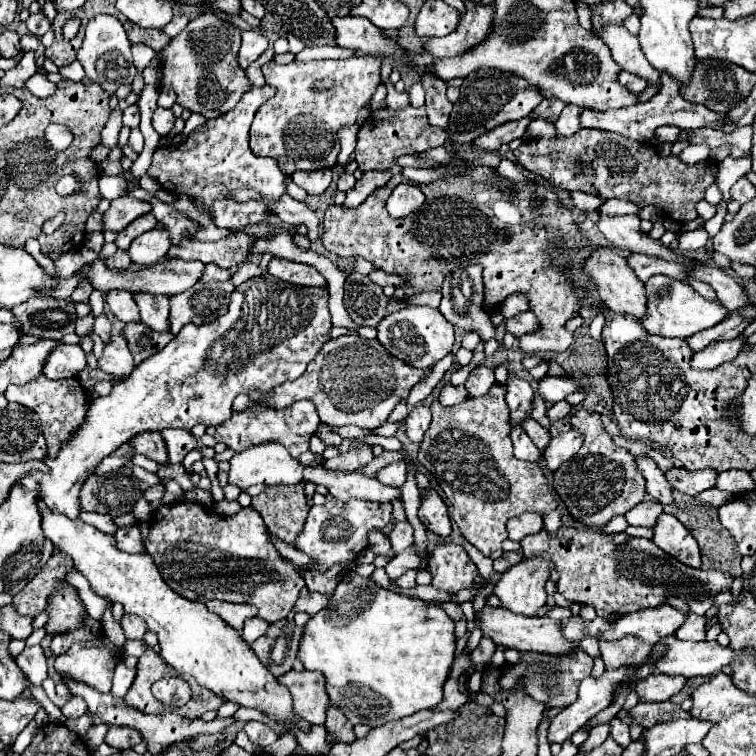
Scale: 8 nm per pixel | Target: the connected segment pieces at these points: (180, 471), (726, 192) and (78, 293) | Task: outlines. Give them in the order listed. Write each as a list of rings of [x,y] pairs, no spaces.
[[[170,465],[170,467],[160,467],[158,469],[158,475],[160,475],[160,479],[164,481],[164,479],[168,479],[168,477],[172,477],[172,479],[176,479],[178,483],[180,483],[180,487],[184,489],[184,491],[192,491],[196,485],[190,481],[190,475],[186,473],[186,469],[182,467],[182,465]]]
[[[726,157],[724,161],[716,163],[716,181],[714,181],[714,183],[716,183],[718,189],[722,191],[722,201],[720,201],[716,207],[726,205],[726,203],[730,201],[730,187],[732,187],[744,173],[748,173],[750,167],[752,167],[750,157],[746,157],[746,159]]]
[[[82,279],[82,281],[78,283],[78,289],[74,289],[74,293],[72,293],[72,301],[84,301],[84,303],[88,303],[90,291],[92,291],[92,285]]]

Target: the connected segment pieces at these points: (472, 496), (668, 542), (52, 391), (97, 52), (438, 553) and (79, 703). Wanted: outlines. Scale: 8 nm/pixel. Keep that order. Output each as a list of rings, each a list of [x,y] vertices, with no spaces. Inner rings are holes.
[[[494,383],[492,389],[482,397],[470,397],[466,403],[456,407],[444,407],[440,401],[432,401],[432,423],[424,435],[424,441],[418,451],[418,463],[428,469],[428,473],[438,481],[448,501],[452,503],[452,517],[460,527],[462,535],[480,549],[486,557],[500,549],[500,545],[508,539],[506,523],[512,517],[522,513],[538,513],[546,517],[550,511],[558,507],[558,499],[550,493],[542,467],[526,461],[518,461],[512,455],[510,441],[510,423],[508,423],[508,405],[506,405],[506,387]]]
[[[662,513],[654,525],[652,541],[664,549],[668,555],[676,557],[680,563],[690,567],[700,567],[700,551],[696,539],[688,533],[680,521],[668,513]]]
[[[42,375],[26,385],[10,385],[4,395],[8,401],[22,403],[28,409],[32,409],[34,413],[38,413],[38,417],[42,421],[42,431],[44,431],[44,437],[48,443],[48,457],[50,459],[54,459],[58,455],[62,443],[66,443],[74,435],[74,431],[78,431],[78,427],[84,423],[86,413],[90,409],[90,397],[82,389],[82,385],[76,377],[52,381]]]
[[[98,15],[86,25],[86,37],[82,47],[78,49],[78,61],[82,63],[86,77],[94,83],[98,83],[102,89],[106,89],[110,95],[122,85],[130,85],[138,73],[138,69],[132,65],[130,57],[130,41],[126,37],[126,31],[122,23],[116,17],[110,15]]]
[[[444,541],[432,547],[428,569],[432,573],[432,585],[446,593],[468,589],[478,577],[478,569],[468,553],[452,541]]]
[[[72,697],[72,699],[62,707],[62,713],[64,713],[64,717],[74,717],[74,719],[78,719],[78,717],[82,717],[82,715],[88,713],[86,701],[82,701],[82,697]]]

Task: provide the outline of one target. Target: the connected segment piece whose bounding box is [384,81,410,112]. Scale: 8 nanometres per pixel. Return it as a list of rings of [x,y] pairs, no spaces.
[[[384,81],[384,83],[387,88],[386,107],[388,109],[398,112],[410,105],[406,92],[397,92],[391,81]]]

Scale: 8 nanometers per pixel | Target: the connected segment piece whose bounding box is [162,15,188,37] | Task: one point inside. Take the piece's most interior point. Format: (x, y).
(177, 24)

